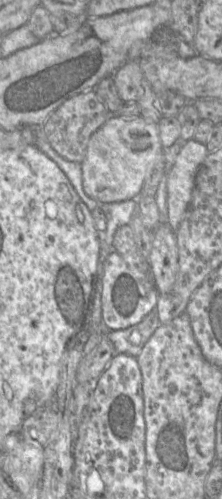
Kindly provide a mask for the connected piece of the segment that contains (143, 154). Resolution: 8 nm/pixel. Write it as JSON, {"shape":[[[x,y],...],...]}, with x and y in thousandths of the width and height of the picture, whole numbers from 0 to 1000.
{"shape":[[[500,230],[410,271],[383,317],[360,327],[378,383],[446,407],[626,397],[694,331],[734,307],[707,248],[662,242],[640,232],[559,236]]]}

